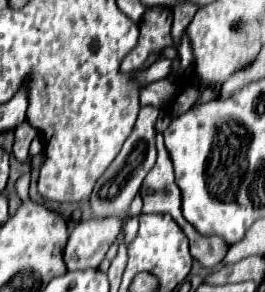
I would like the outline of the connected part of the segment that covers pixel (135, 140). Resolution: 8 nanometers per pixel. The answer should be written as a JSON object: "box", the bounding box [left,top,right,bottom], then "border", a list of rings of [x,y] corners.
{"box":[91,105,159,221],"border":[[[143,105],[137,117],[137,123],[131,131],[131,135],[127,137],[123,149],[119,151],[119,155],[115,157],[115,161],[107,167],[107,171],[97,179],[93,193],[91,193],[91,211],[97,217],[111,217],[111,215],[119,215],[123,221],[129,217],[129,207],[133,197],[137,195],[137,191],[141,189],[141,183],[145,179],[145,175],[151,171],[151,167],[155,165],[155,123],[159,117],[159,109],[153,105]]]}

